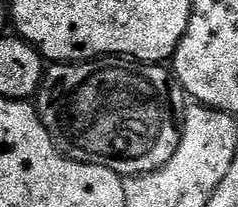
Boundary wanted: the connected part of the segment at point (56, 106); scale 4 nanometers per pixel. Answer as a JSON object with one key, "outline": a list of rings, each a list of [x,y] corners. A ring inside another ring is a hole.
{"outline":[[[136,60],[58,62],[46,69],[41,89],[35,95],[35,105],[47,132],[68,157],[132,176],[158,170],[171,160],[180,144],[187,95],[161,64],[142,64]]]}

